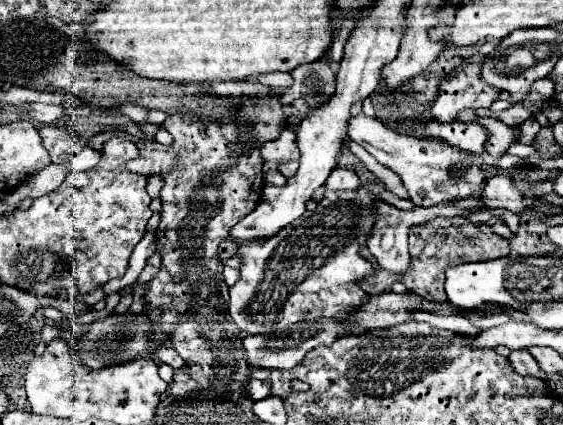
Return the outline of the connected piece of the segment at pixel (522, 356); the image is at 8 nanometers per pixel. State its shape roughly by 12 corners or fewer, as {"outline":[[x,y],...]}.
{"outline":[[528,351],[510,353],[512,363],[518,375],[532,375],[546,379],[538,369],[538,363]]}

